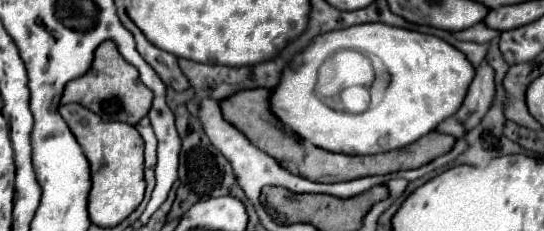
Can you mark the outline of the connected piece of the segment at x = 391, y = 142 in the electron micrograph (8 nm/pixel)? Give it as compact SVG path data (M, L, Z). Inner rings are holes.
M357 24L319 36L309 46L299 60L285 68L281 84L273 90L273 108L289 130L323 150L341 154L379 154L417 142L463 106L475 78L475 66L455 46L437 36L389 24ZM339 50L363 50L383 60L391 74L391 84L379 106L361 114L347 114L331 110L315 96L317 68Z

